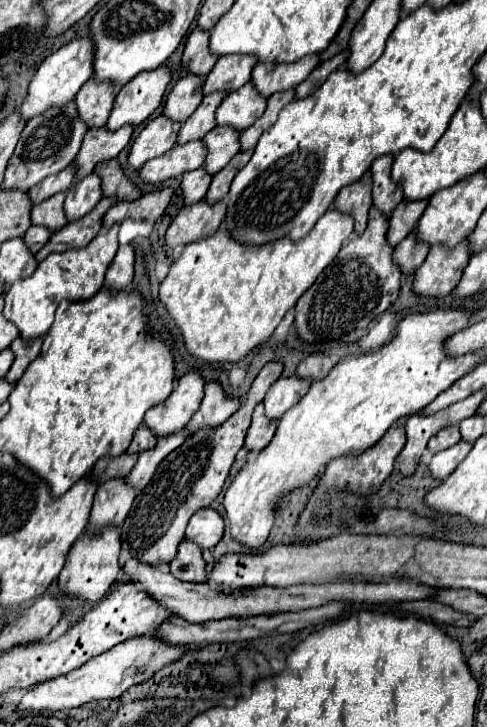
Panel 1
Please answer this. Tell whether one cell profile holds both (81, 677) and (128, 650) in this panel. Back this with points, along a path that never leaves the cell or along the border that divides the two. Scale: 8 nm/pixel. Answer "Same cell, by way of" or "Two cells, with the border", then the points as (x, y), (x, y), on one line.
Same cell, by way of (104, 667)

